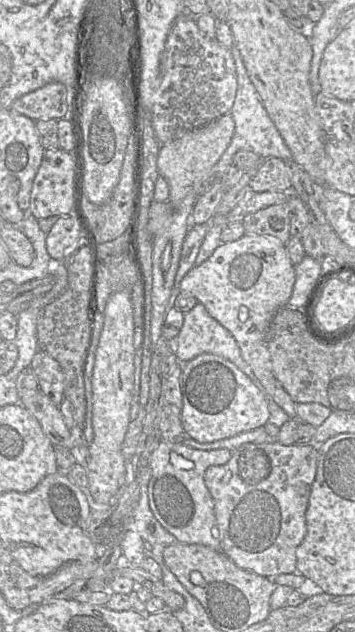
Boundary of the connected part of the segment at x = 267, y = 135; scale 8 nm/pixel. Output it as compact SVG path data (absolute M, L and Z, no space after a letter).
M233 45L231 53L234 59L237 74L237 90L230 114L234 121L234 134L231 142L217 164L211 169L216 177L223 177L232 163L234 155L239 151L252 151L262 159L279 158L283 161L293 161L292 154L285 144L282 136L270 119L261 100L259 99L254 85L252 84L246 68L243 64L239 50Z

